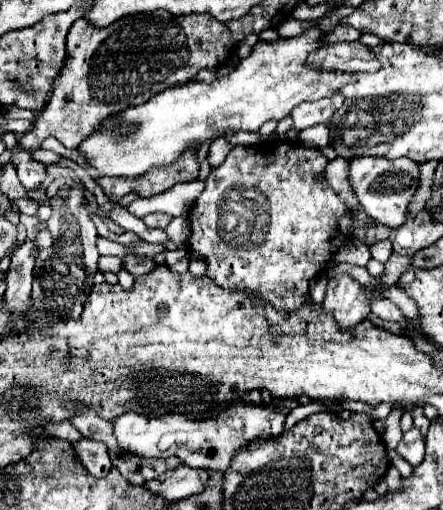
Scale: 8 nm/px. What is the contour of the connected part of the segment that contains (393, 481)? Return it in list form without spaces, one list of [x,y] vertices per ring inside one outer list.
[[[393,465],[389,467],[389,471],[385,475],[385,483],[389,485],[389,491],[393,491],[393,493],[401,491],[401,475],[399,475],[399,471]]]

